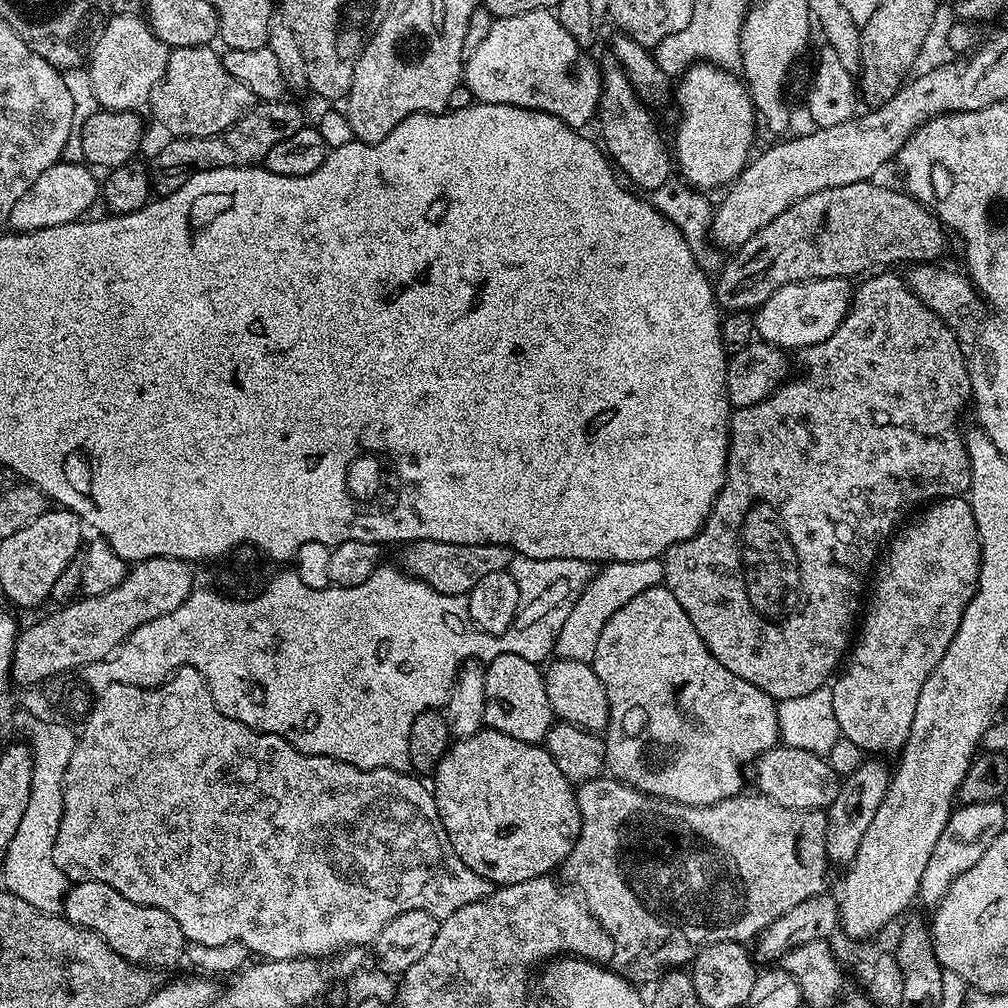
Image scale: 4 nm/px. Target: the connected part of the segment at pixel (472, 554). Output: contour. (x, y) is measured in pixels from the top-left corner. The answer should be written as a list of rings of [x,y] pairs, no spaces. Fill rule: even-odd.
[[[414,540],[403,545],[399,567],[416,580],[426,582],[442,594],[467,597],[490,574],[511,569],[514,553],[501,544],[451,544],[433,540]]]

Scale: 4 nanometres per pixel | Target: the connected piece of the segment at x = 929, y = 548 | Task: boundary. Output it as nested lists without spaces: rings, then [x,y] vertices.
[[[950,496],[935,501],[924,510],[913,524],[905,523],[891,537],[888,553],[886,548],[879,565],[880,573],[879,568],[875,573],[876,585],[870,588],[870,599],[858,635],[831,685],[839,735],[854,747],[868,752],[864,754],[896,754],[903,748],[910,734],[910,722],[914,722],[914,710],[918,710],[918,694],[922,694],[922,686],[926,686],[926,678],[930,678],[934,666],[942,662],[942,654],[946,654],[962,622],[962,614],[976,592],[980,539],[971,503],[964,496]]]

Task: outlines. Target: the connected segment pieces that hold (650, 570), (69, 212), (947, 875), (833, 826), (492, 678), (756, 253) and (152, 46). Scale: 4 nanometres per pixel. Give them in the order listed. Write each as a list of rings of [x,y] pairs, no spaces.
[[[659,559],[630,562],[629,564],[612,562],[601,568],[604,569],[601,572],[599,569],[593,575],[592,581],[582,590],[578,602],[574,602],[574,610],[570,610],[566,622],[562,622],[562,630],[558,633],[554,649],[555,655],[559,659],[587,660],[591,662],[594,658],[594,650],[598,650],[598,638],[602,634],[602,626],[606,626],[606,622],[610,622],[610,618],[614,614],[618,614],[618,610],[622,610],[622,606],[626,606],[626,602],[630,602],[630,598],[634,598],[634,594],[642,594],[642,590],[650,590],[664,583],[664,565]]]
[[[61,162],[50,166],[50,170],[42,170],[42,174],[14,202],[14,210],[10,210],[10,218],[7,227],[13,232],[37,232],[50,226],[62,226],[63,224],[75,224],[77,220],[87,217],[88,212],[95,204],[102,192],[102,184],[97,173],[87,163]]]
[[[1000,800],[990,802],[974,802],[973,804],[960,804],[953,811],[952,816],[946,822],[946,830],[938,834],[938,842],[934,846],[934,854],[930,854],[930,862],[926,862],[926,870],[922,870],[922,882],[920,883],[919,903],[924,903],[928,910],[935,909],[944,892],[970,866],[986,854],[990,842],[998,838],[1000,832],[1005,831],[1004,808]]]
[[[868,758],[865,764],[860,764],[848,777],[839,781],[837,796],[826,809],[828,817],[828,825],[826,826],[826,854],[829,861],[833,865],[841,864],[847,866],[851,864],[852,859],[858,854],[858,846],[862,846],[862,834],[866,834],[866,829],[870,827],[870,821],[874,818],[874,810],[878,810],[878,806],[882,806],[882,802],[886,798],[886,790],[890,779],[890,768],[883,764],[883,759]]]
[[[503,652],[493,660],[487,661],[484,673],[486,674],[485,725],[502,734],[510,734],[510,738],[518,738],[527,744],[540,744],[554,723],[550,698],[546,698],[546,686],[541,665],[530,662],[513,652]]]
[[[875,179],[850,182],[846,186],[818,190],[818,194],[806,194],[806,198],[794,202],[794,206],[788,207],[754,237],[739,245],[732,254],[734,256],[721,267],[717,275],[719,278],[714,282],[717,304],[726,312],[753,311],[782,286],[812,279],[856,278],[885,266],[896,266],[892,264],[902,260],[939,261],[939,256],[948,248],[949,236],[939,218],[919,200],[912,199],[907,191],[895,192],[884,184],[876,183]]]
[[[136,14],[113,15],[102,30],[87,65],[99,107],[109,112],[143,109],[166,70],[169,51],[168,45],[152,33],[147,19]]]

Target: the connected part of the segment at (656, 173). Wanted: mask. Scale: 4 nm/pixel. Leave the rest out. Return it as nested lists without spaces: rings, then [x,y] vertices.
[[[604,54],[604,57],[599,57],[598,63],[600,66],[598,124],[600,120],[599,139],[602,141],[603,151],[629,185],[637,184],[632,186],[637,189],[645,188],[640,190],[651,194],[656,188],[668,182],[673,175],[674,160],[670,155],[669,145],[668,148],[664,145],[664,136],[656,129],[656,124],[648,113],[651,112],[649,105],[639,99],[635,89],[632,88],[631,78],[615,57]]]

